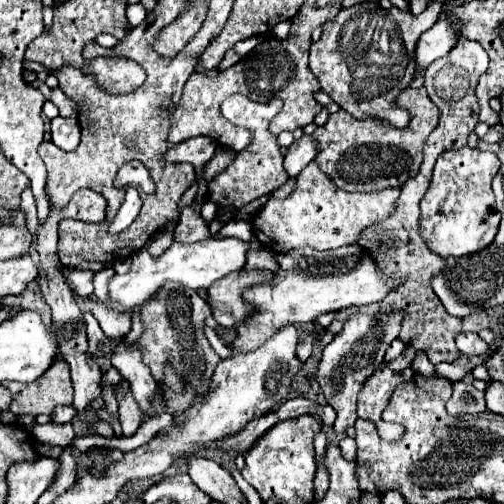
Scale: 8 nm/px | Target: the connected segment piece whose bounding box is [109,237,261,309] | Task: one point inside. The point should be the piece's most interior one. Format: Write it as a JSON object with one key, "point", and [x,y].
{"point":[198,265]}

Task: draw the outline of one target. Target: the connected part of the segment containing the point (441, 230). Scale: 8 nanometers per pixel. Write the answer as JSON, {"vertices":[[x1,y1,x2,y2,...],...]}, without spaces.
{"vertices":[[471,147,445,151,439,155,433,181,421,201,421,229,429,243,429,249,441,257,461,257,487,247,501,221,501,213,495,205,491,181,497,175,501,163,495,153,485,153]]}

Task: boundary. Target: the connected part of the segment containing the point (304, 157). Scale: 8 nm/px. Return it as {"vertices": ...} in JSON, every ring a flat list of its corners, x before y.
{"vertices":[[303,135,301,139,297,139,285,155,287,175,297,177,301,173,301,169,307,167,307,163,317,157,317,153,319,153,319,143,313,135]]}

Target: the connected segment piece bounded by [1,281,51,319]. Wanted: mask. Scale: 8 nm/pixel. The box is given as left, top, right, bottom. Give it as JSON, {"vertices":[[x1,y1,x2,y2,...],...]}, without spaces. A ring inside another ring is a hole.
{"vertices":[[33,281,21,295,13,295,13,297,3,297,1,299,3,305,19,305,21,309,31,309,31,311,41,311,41,315,49,317,49,307,45,305,45,301,41,299,41,293,37,291,37,283]]}

